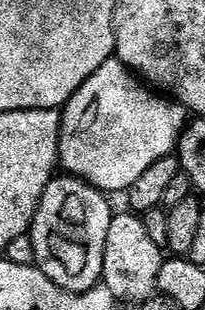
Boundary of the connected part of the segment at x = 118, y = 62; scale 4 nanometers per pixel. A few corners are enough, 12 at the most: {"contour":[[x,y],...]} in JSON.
{"contour":[[122,58],[65,105],[62,166],[126,192],[184,138],[184,104]]}

